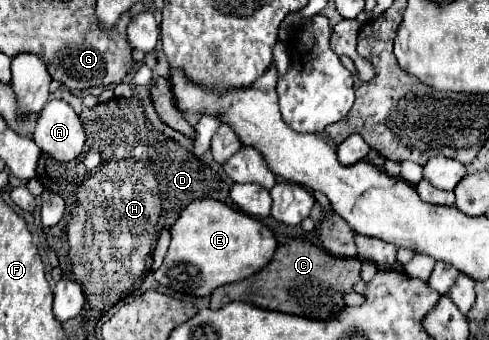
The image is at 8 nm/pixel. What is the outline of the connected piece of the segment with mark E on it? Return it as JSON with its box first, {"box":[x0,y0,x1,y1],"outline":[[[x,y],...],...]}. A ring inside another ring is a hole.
{"box":[154,199,276,297],"outline":[[[212,199],[192,201],[180,213],[178,221],[170,229],[170,235],[170,249],[154,277],[160,285],[178,293],[184,293],[180,289],[192,289],[188,293],[196,297],[208,297],[220,285],[258,273],[258,269],[264,269],[270,263],[276,251],[276,239],[266,225]]]}

